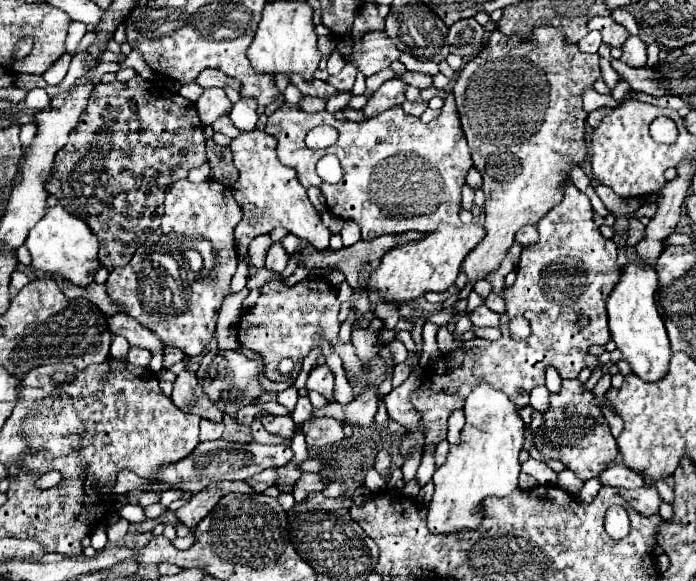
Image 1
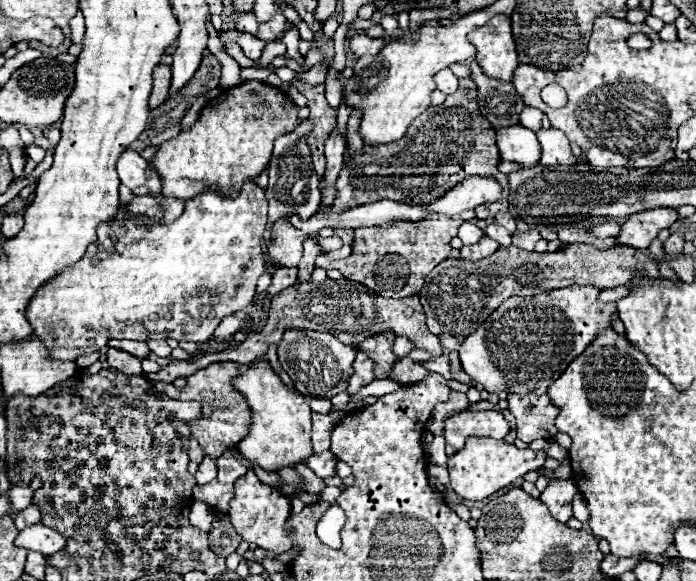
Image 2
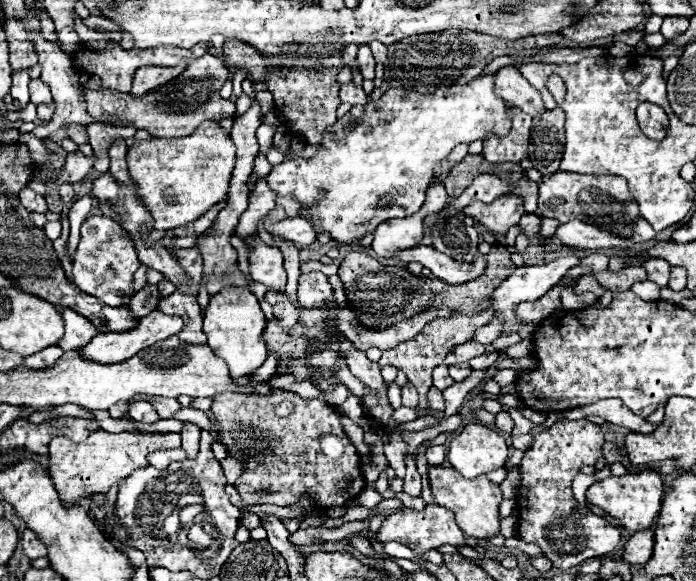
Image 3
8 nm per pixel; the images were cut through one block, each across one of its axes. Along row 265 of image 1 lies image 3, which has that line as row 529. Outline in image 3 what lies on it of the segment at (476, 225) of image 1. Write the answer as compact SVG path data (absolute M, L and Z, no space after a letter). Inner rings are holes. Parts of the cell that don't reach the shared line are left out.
M426 504L426 508L420 512L412 510L412 508L400 508L396 514L390 514L384 520L382 528L376 534L376 540L378 542L400 542L400 544L412 546L420 554L430 548L440 548L444 544L452 544L452 546L466 544L464 532L456 524L454 512L450 512L448 508L444 508L440 504Z

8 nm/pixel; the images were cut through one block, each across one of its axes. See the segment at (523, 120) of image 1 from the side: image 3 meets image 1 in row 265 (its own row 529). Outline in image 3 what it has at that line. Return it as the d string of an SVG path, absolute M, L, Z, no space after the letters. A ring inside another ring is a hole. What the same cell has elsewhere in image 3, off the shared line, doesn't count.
M430 466L428 472L430 488L434 494L436 504L442 504L446 508L452 508L456 514L458 526L476 540L486 540L490 536L500 534L500 512L498 506L502 502L502 490L498 484L490 482L488 476L476 476L472 480L466 480L450 466Z

